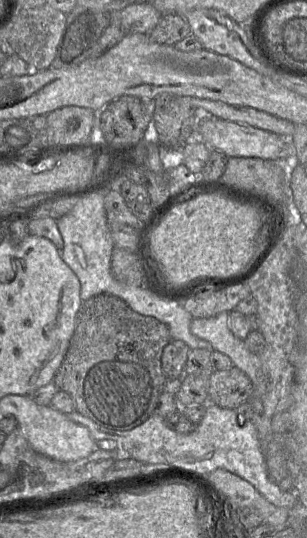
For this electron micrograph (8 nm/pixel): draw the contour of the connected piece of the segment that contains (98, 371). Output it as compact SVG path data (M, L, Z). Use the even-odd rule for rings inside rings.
M99 294L91 297L88 300L82 301L76 316L76 327L71 339L68 351L59 366L53 382L63 391L66 391L73 398L75 410L92 420L95 420L98 425L104 428L115 430L129 430L143 423L155 410L159 395L163 391L167 376L162 370L161 356L164 347L171 341L169 328L166 324L152 316L139 314L129 307L129 305L121 298L111 294Z

